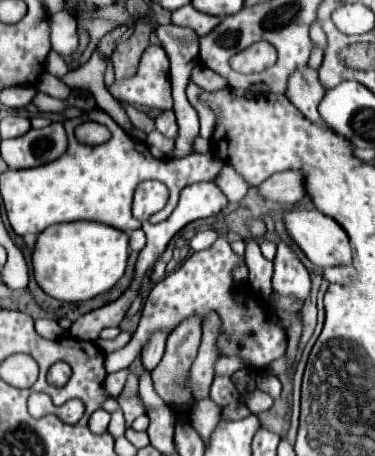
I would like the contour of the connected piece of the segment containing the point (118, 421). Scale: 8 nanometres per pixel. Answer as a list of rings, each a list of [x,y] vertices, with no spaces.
[[[115,411],[111,415],[111,423],[109,423],[109,429],[107,429],[115,439],[121,437],[125,433],[125,419],[123,419],[123,411]]]

